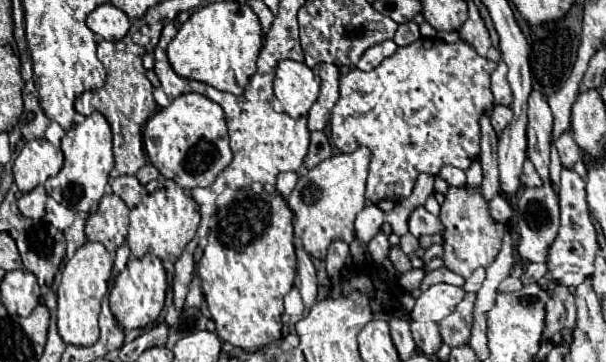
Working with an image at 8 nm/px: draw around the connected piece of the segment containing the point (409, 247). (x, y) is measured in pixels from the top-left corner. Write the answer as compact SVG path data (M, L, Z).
M406 233L406 235L400 237L400 247L402 247L402 251L406 255L410 255L410 253L414 253L418 249L418 239L412 233Z

